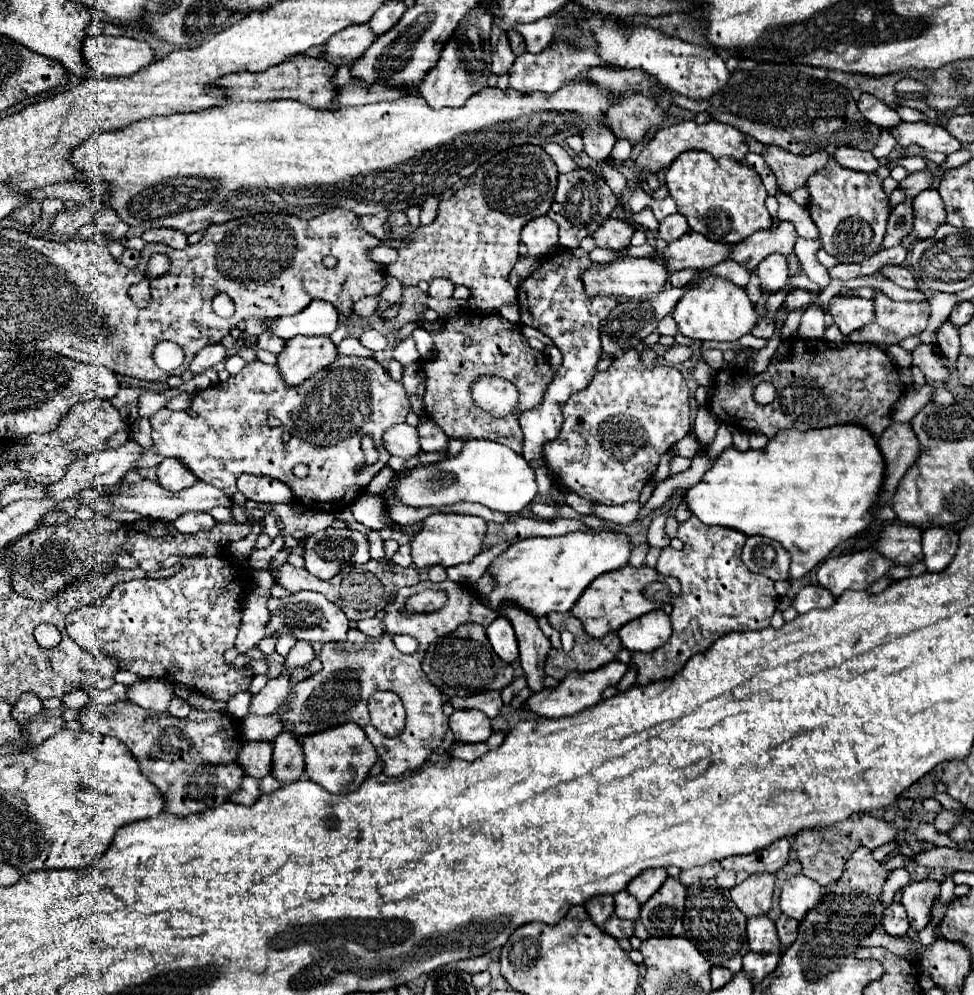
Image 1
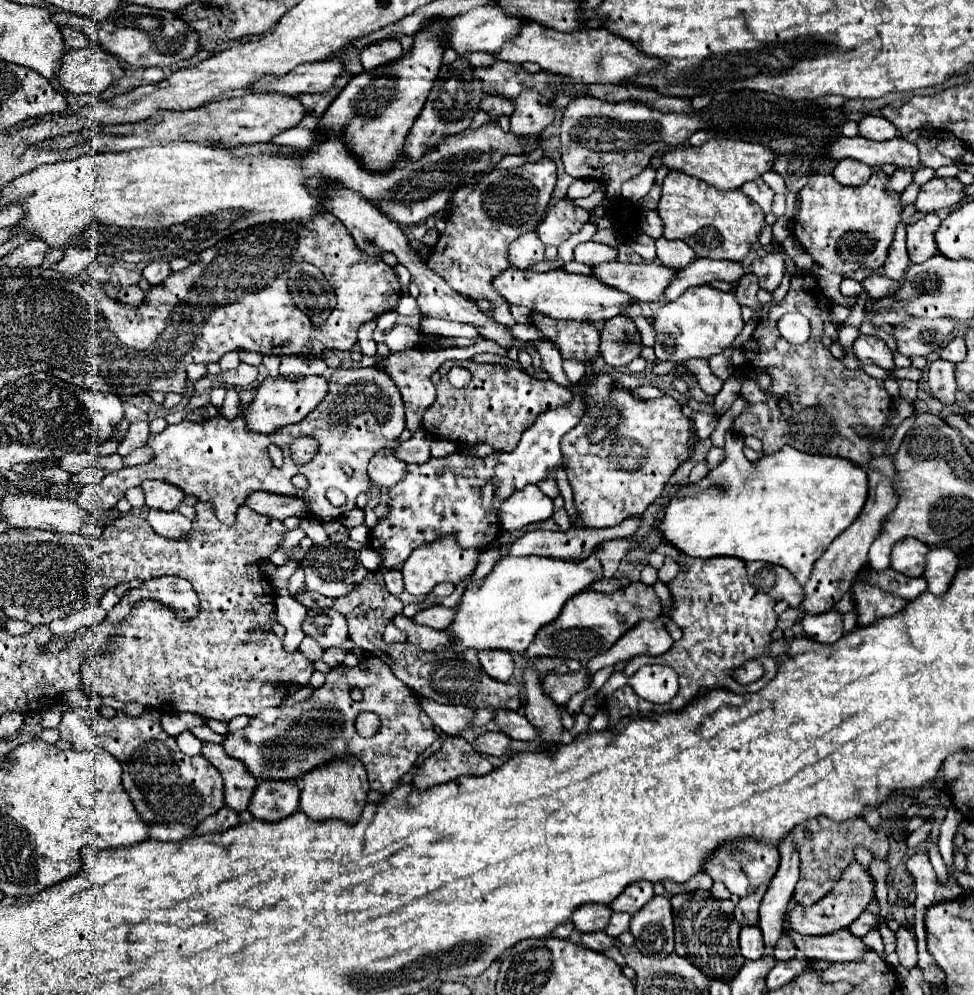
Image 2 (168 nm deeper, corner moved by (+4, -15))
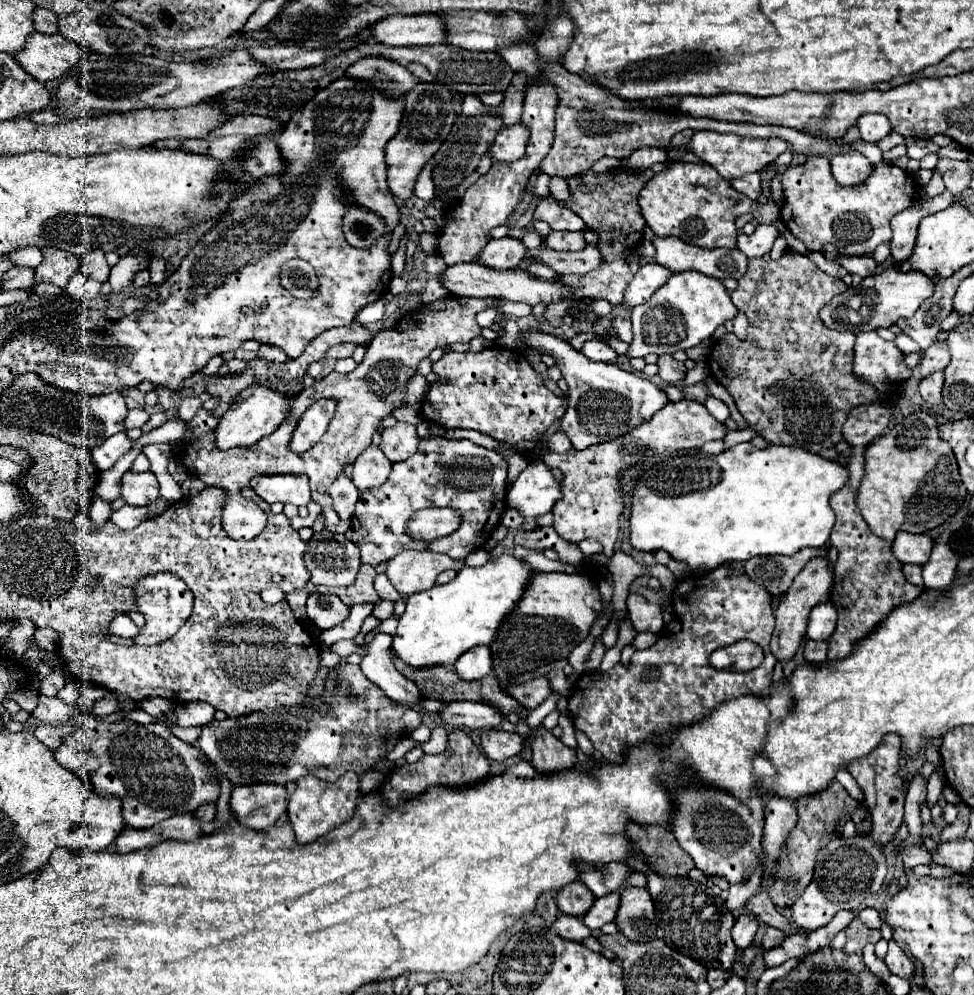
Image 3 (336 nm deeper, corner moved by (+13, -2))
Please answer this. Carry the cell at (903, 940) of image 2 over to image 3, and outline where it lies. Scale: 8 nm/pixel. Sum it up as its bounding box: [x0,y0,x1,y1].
[884,940,914,978]

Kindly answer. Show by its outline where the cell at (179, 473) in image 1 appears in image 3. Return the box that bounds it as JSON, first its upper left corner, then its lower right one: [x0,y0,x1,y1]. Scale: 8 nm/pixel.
[122,472,160,506]

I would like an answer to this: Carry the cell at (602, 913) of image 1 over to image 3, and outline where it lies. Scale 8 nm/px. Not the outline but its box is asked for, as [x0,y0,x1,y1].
[556,882,594,918]

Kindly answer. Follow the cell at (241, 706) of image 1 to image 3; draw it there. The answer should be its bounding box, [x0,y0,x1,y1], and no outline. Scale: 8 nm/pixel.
[176,702,214,728]

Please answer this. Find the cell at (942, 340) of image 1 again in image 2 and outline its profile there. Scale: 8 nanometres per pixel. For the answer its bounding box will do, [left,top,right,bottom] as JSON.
[929,361,957,405]

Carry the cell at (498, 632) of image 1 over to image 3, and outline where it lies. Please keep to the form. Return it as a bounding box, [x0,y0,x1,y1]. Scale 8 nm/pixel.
[456,646,492,680]

